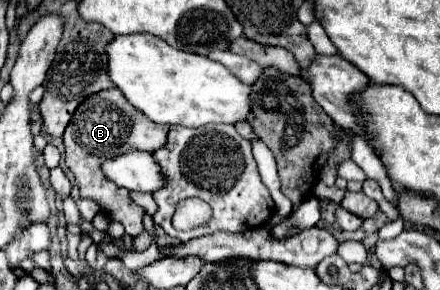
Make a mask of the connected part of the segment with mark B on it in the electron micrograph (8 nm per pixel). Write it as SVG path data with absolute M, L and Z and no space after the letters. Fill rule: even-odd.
M104 89L102 93L94 93L78 105L74 117L70 119L66 133L64 133L64 147L66 147L66 165L74 173L76 183L80 187L80 197L90 197L102 205L102 209L114 219L120 221L130 237L136 237L144 231L142 215L144 209L138 207L130 197L128 191L108 181L102 171L100 157L116 157L128 149L142 149L142 151L156 151L166 143L166 133L170 127L152 123L146 115L134 109L118 89Z

